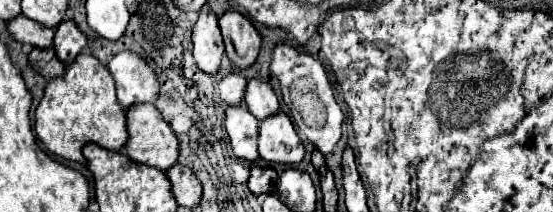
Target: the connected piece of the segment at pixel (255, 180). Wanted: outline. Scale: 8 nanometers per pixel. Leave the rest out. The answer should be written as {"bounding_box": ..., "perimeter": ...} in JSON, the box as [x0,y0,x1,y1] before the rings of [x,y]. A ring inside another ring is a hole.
{"bounding_box":[248,166,278,194],"perimeter":[[[252,166],[250,168],[250,178],[248,178],[248,188],[254,192],[254,194],[270,194],[270,192],[276,192],[276,180],[278,180],[278,174],[274,168],[266,166]]]}

